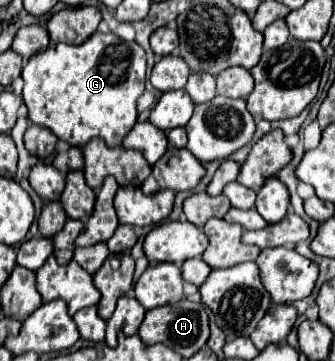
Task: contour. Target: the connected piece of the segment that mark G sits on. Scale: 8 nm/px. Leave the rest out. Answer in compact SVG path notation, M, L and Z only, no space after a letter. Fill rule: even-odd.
M95 32L79 46L55 44L37 56L31 56L21 72L21 78L25 80L23 102L29 108L29 120L49 128L57 138L71 146L85 146L95 136L103 138L109 148L121 146L123 138L137 122L137 100L145 90L145 70L145 50L137 42L119 40L111 32Z

